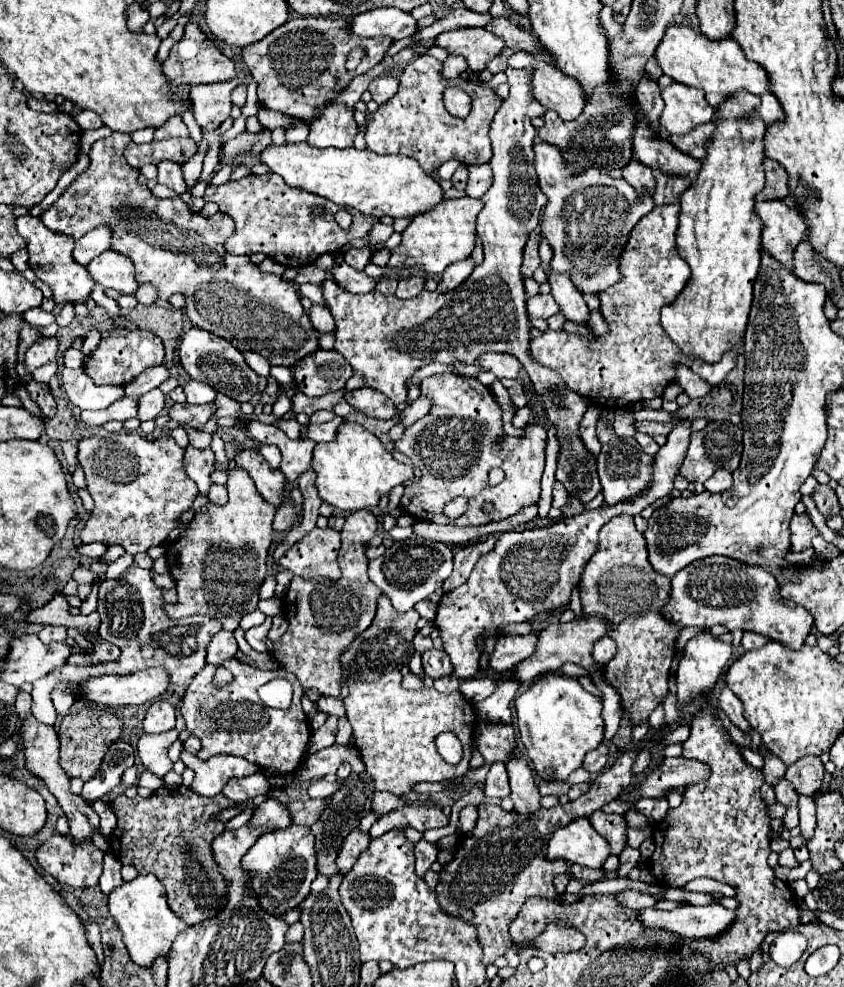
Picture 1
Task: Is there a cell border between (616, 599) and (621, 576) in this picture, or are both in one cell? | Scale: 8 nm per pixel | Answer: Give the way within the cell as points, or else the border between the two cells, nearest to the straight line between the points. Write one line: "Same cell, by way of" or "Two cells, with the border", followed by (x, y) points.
Same cell, by way of (614, 588)

